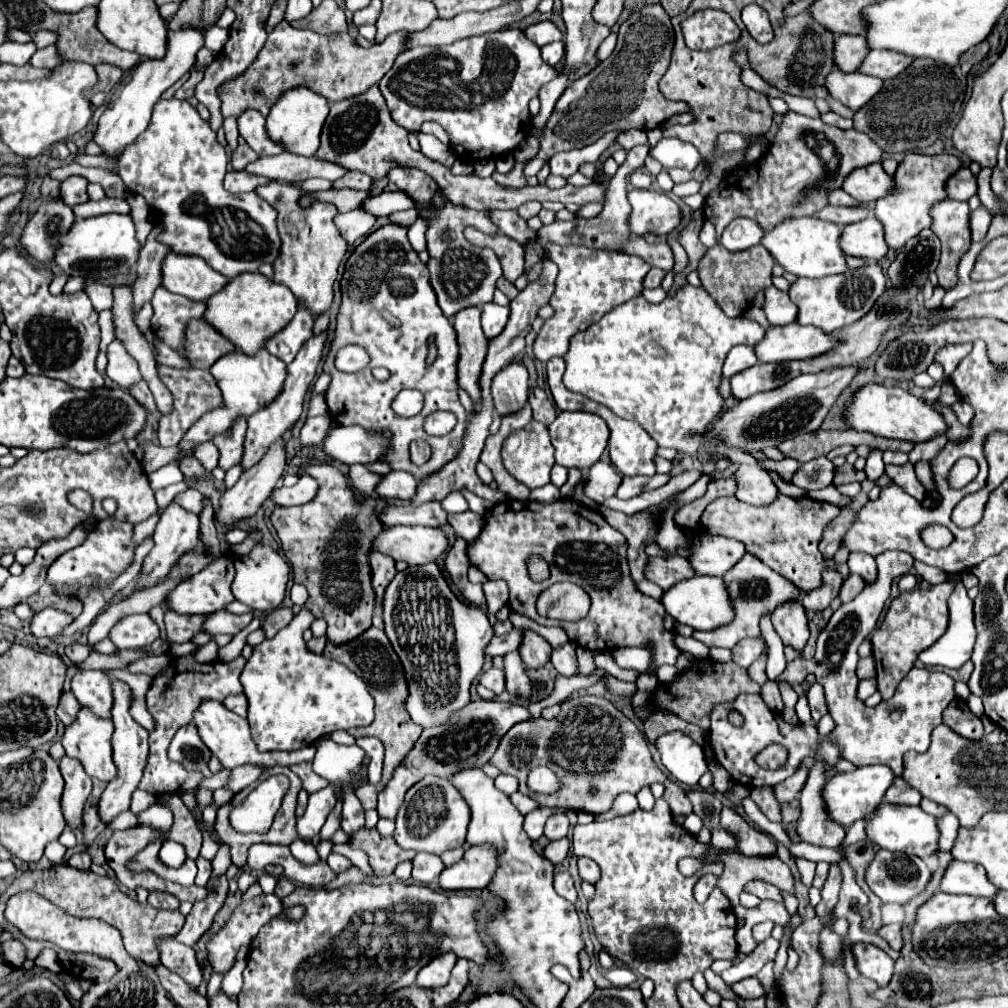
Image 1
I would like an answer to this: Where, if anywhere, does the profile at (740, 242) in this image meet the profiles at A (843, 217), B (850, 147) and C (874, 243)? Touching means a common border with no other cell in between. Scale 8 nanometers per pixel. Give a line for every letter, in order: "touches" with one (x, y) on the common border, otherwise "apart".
A: apart
B: touches (728, 224)
C: apart

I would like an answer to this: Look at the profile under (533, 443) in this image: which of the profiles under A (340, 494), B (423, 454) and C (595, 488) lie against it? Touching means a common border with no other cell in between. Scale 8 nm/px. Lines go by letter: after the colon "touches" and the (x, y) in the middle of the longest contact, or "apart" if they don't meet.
A: apart
B: apart
C: apart

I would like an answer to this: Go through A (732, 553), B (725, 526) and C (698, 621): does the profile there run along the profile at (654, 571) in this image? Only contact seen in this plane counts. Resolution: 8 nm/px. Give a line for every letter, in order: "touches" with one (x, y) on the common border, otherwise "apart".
A: touches (691, 566)
B: apart
C: touches (680, 580)

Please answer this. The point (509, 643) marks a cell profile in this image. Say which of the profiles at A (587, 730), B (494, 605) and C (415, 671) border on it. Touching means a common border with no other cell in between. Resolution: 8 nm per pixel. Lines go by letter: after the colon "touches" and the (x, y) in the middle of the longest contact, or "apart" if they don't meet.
A: apart
B: apart
C: touches (486, 645)

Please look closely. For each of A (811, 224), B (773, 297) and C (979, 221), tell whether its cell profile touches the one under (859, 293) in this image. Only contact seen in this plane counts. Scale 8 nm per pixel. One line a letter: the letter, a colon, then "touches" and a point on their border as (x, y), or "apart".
A: touches (824, 277)
B: touches (794, 304)
C: apart

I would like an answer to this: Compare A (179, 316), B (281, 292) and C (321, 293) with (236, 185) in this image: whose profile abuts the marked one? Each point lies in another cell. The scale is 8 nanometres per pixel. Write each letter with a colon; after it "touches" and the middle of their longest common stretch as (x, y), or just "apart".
A: apart
B: apart
C: touches (261, 184)

